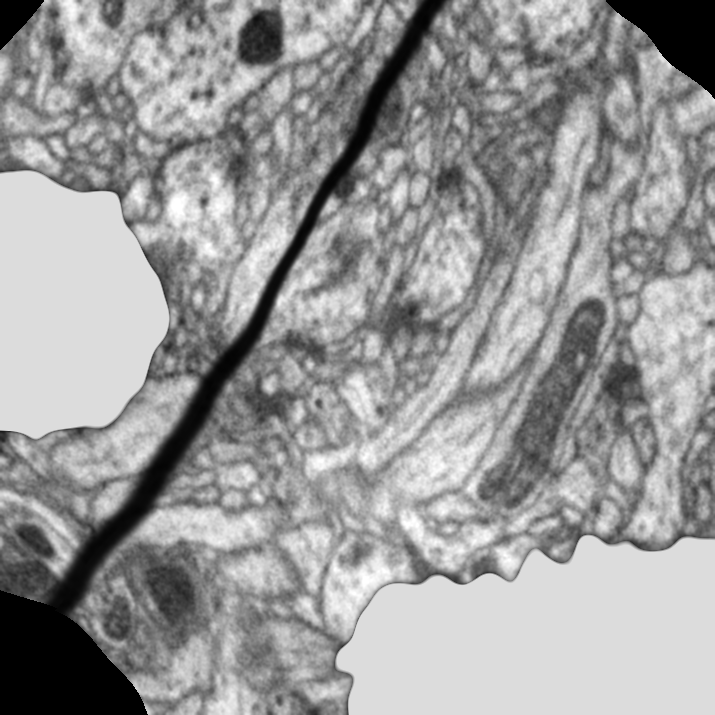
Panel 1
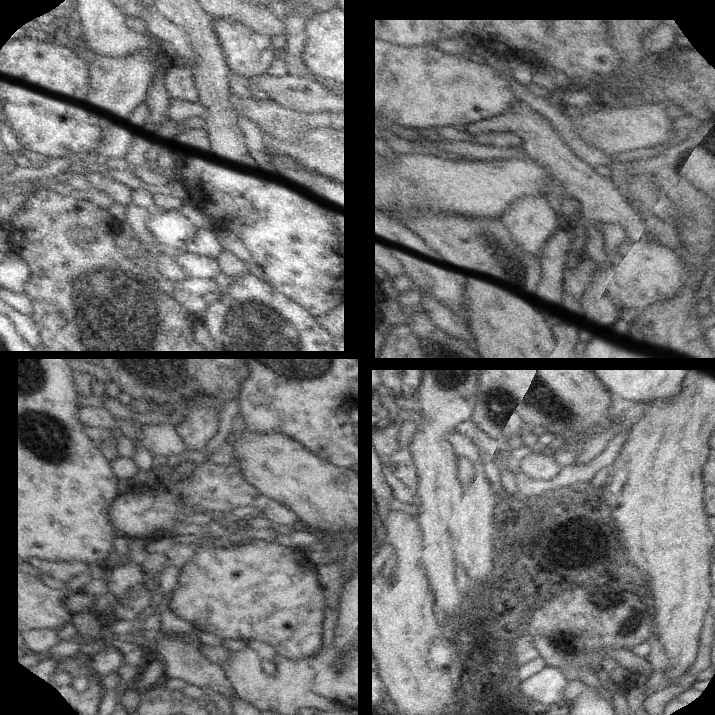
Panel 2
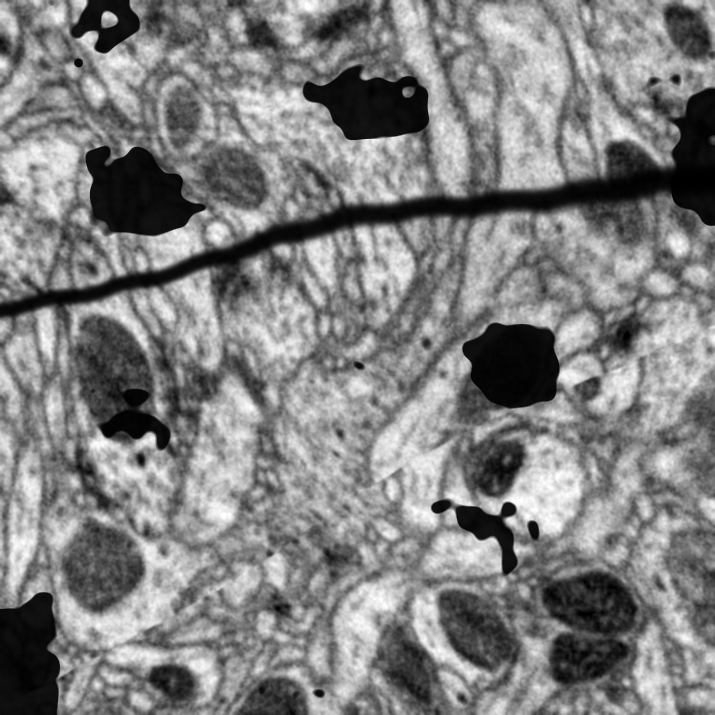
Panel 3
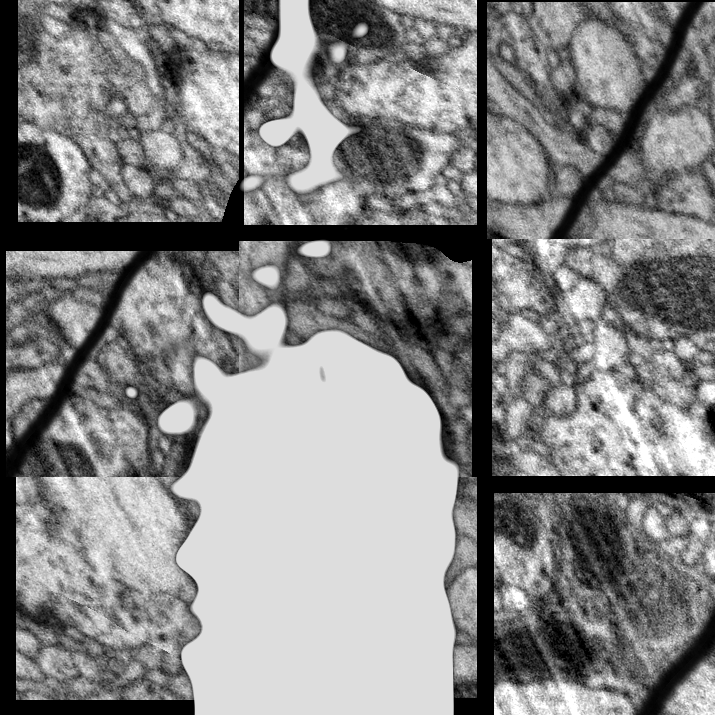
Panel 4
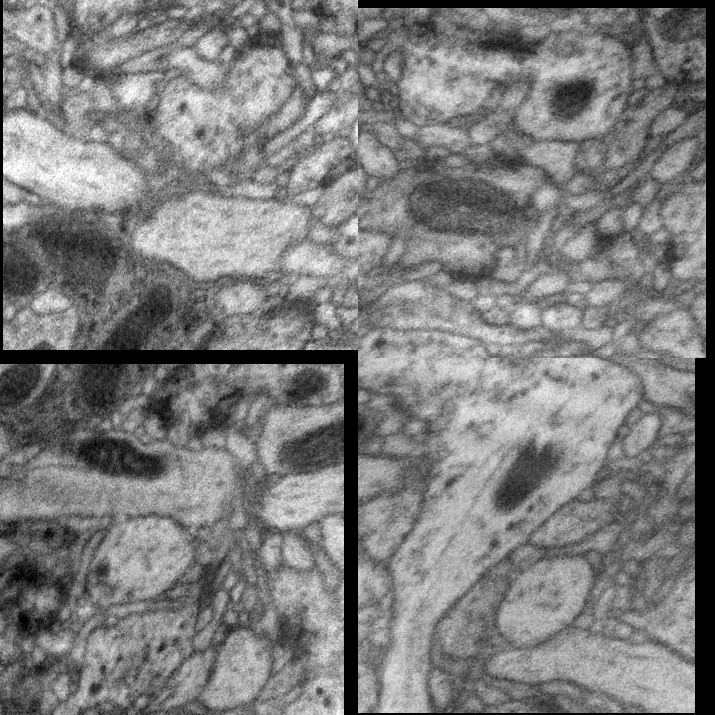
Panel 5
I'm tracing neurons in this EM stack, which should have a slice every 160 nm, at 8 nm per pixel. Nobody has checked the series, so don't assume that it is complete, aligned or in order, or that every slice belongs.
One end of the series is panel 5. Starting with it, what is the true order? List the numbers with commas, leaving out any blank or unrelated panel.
5, 4, 2, 1, 3

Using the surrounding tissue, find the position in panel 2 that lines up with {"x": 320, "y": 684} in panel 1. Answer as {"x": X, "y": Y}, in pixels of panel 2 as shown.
{"x": 703, "y": 397}

